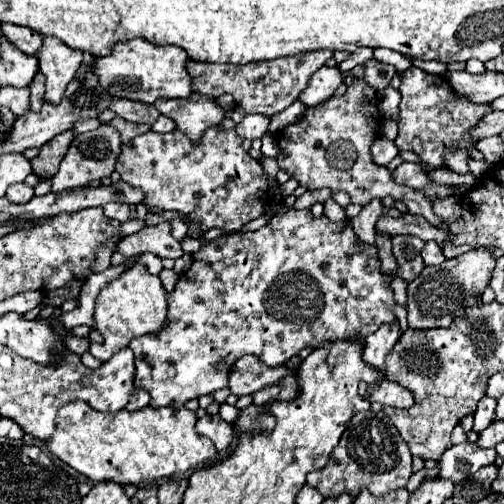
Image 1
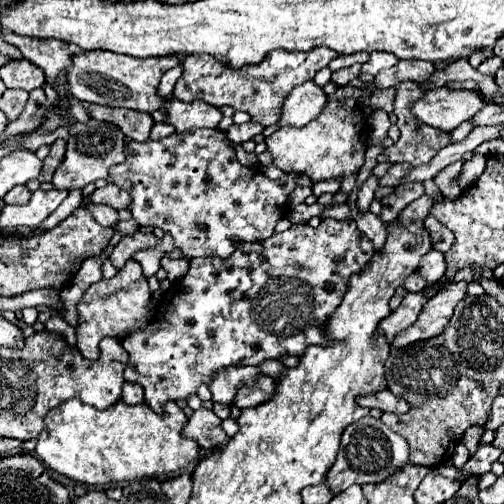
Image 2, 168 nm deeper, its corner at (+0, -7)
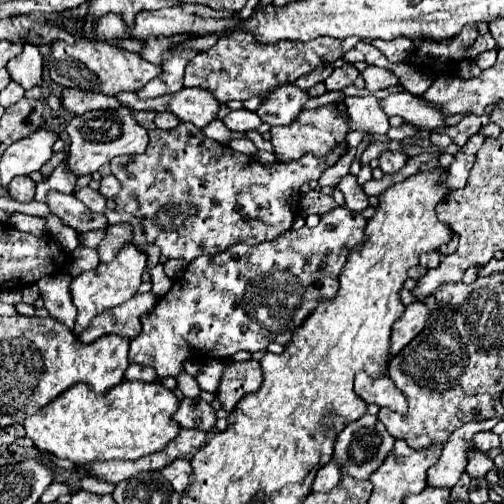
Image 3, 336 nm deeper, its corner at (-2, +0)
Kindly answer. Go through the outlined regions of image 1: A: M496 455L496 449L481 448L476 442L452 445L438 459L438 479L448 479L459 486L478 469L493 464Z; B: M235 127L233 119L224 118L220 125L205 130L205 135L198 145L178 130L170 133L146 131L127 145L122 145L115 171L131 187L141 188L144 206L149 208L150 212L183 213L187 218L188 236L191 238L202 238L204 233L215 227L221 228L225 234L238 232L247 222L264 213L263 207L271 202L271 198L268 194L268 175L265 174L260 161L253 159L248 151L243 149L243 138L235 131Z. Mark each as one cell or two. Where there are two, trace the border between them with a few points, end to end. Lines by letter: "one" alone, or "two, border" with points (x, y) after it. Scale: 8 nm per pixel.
A: one
B: one

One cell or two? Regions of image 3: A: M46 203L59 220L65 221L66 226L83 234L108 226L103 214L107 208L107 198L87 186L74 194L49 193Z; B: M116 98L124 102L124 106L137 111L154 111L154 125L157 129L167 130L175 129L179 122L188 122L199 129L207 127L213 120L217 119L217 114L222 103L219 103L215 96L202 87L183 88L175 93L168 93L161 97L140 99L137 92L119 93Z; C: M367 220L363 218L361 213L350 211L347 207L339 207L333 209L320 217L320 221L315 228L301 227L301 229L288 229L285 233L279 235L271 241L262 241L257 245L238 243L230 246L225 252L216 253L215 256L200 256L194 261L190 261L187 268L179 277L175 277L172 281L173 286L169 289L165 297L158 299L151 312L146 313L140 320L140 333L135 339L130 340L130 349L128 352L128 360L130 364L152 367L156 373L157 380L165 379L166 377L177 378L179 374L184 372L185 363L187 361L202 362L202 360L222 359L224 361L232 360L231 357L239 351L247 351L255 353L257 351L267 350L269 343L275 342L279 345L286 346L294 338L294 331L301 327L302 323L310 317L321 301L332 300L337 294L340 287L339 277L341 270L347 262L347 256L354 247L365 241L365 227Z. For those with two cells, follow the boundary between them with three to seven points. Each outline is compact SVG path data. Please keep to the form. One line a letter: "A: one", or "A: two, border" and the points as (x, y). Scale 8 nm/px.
A: two, border (73, 196), (78, 198), (92, 211), (102, 214)
B: two, border (156, 112), (168, 110), (180, 121)
C: one

